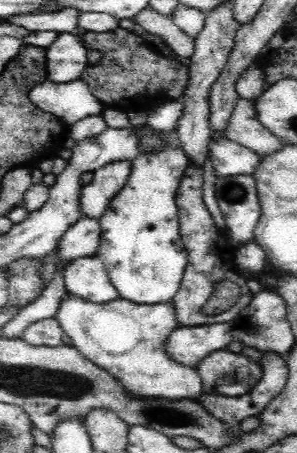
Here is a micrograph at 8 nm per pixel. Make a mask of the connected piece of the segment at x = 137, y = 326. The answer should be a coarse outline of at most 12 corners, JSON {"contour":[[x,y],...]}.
{"contour":[[68,292],[71,345],[138,398],[202,395],[170,359],[172,302],[95,304]]}

